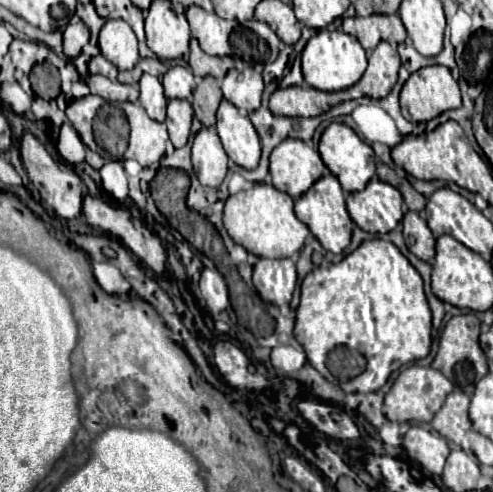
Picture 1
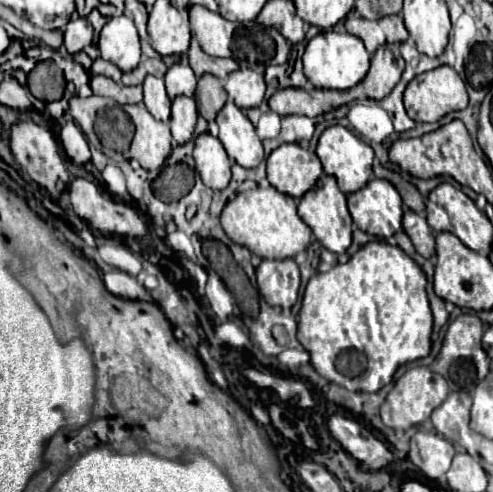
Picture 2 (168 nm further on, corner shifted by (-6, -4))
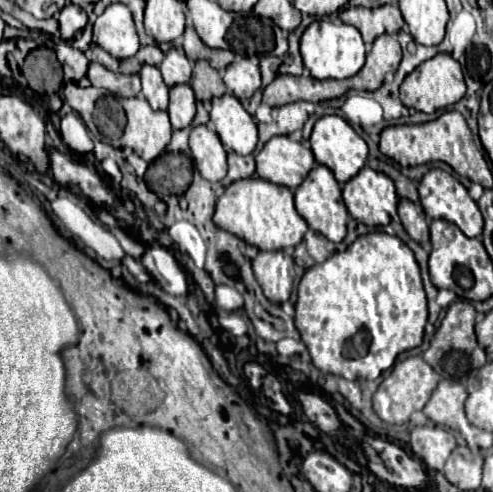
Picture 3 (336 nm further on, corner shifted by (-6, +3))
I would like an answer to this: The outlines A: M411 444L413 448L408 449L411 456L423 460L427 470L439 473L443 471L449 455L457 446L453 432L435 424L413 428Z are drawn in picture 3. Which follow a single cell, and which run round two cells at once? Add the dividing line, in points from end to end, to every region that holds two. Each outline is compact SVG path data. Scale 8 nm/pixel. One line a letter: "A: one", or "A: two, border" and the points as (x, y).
A: one

